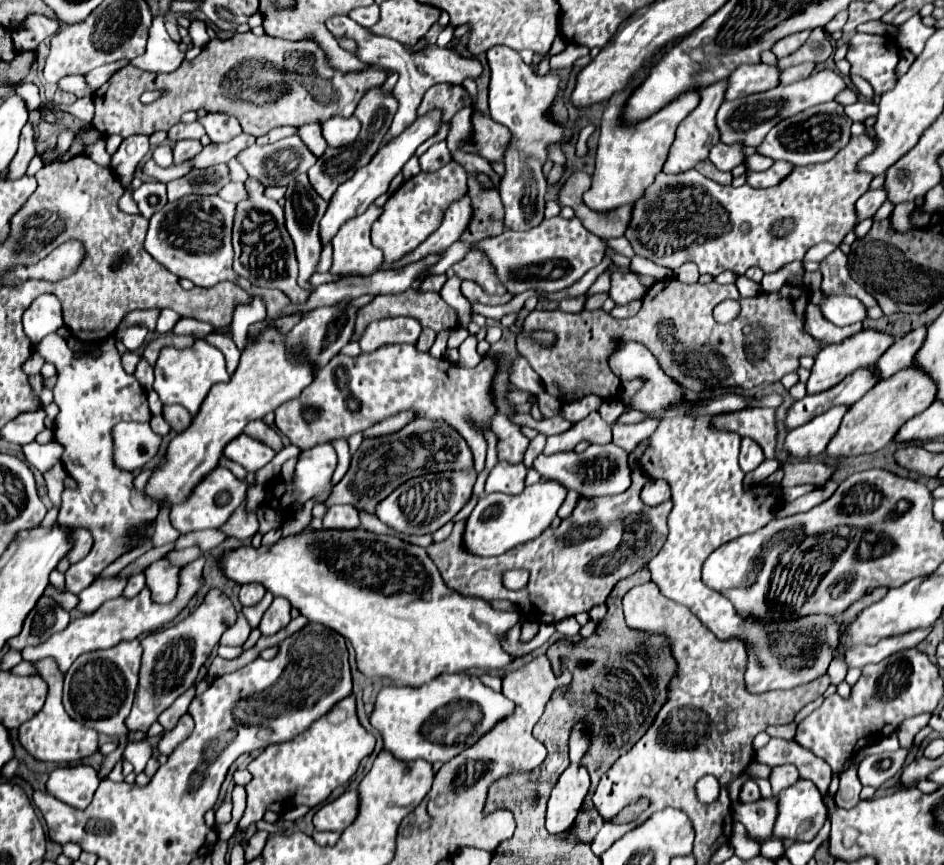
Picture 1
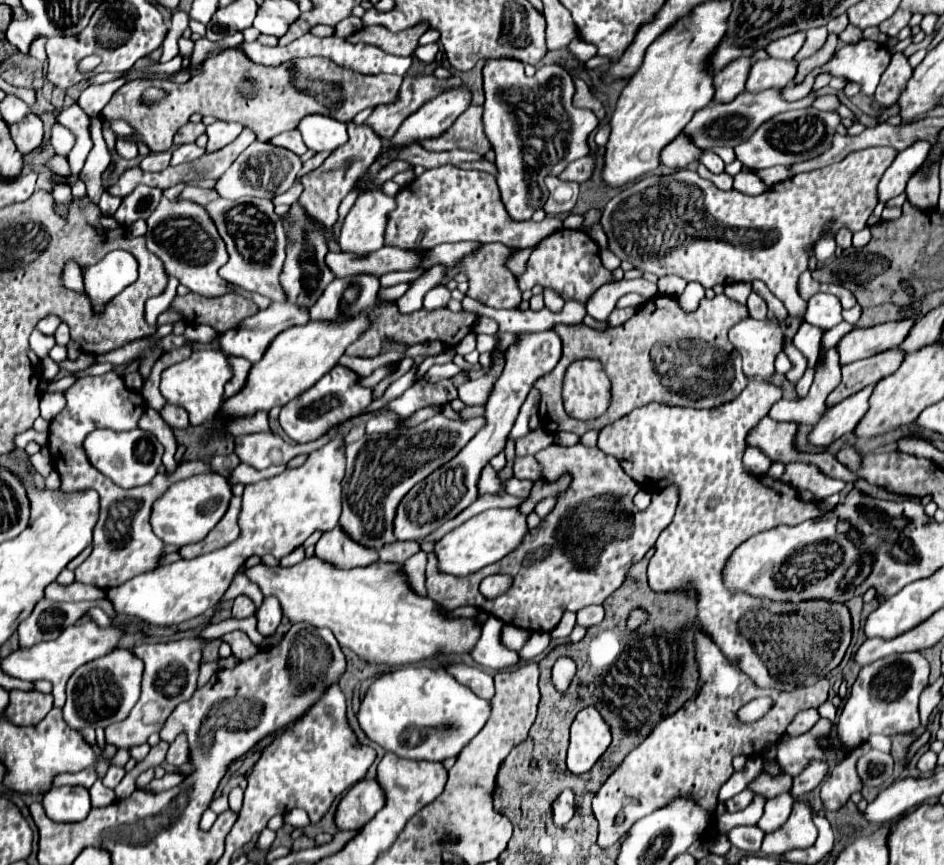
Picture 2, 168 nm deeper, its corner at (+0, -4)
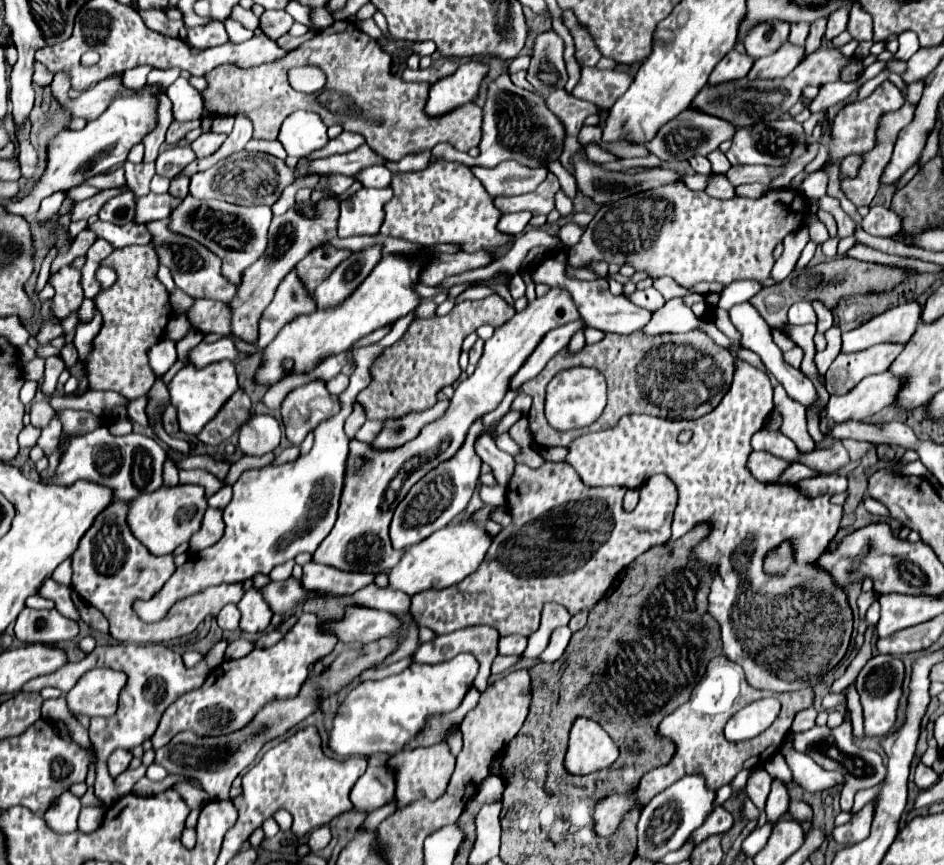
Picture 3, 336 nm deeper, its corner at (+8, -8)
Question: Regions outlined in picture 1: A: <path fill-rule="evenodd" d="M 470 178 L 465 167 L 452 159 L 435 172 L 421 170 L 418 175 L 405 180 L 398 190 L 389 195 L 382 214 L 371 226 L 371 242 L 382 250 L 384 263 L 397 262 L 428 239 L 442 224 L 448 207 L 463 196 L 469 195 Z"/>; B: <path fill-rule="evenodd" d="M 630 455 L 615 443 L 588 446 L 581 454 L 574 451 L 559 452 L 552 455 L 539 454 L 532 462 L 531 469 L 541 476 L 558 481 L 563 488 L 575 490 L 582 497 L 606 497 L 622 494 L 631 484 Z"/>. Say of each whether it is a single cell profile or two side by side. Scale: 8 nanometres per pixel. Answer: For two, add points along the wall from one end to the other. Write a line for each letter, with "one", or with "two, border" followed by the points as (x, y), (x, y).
A: one
B: one

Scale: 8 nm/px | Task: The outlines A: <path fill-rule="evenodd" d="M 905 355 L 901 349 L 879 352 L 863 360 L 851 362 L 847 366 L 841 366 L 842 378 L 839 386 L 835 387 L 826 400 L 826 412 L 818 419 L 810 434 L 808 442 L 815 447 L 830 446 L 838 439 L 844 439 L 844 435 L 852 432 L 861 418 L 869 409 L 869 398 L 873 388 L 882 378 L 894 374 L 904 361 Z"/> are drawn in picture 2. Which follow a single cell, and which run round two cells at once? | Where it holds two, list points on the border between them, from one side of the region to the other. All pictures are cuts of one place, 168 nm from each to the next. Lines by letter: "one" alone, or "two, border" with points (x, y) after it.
A: two, border (874, 385), (868, 385), (827, 408)

